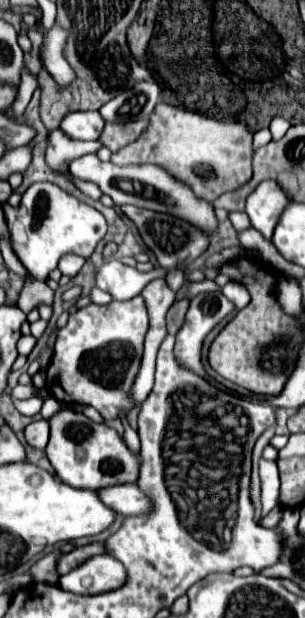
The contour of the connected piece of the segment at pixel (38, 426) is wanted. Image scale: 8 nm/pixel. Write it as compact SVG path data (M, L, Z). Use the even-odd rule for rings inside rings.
M45 419L41 421L33 421L29 423L25 429L23 429L23 435L25 435L25 441L35 447L35 449L45 449L47 441L49 441L49 425Z

